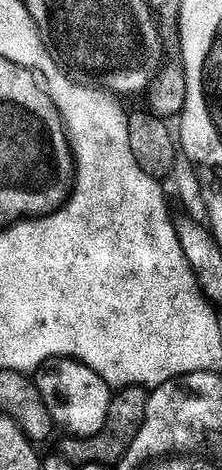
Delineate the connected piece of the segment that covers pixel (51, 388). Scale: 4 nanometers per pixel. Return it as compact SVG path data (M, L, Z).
M57 355L36 368L34 382L38 393L42 393L42 401L46 401L46 409L50 409L53 424L59 430L61 427L61 432L93 435L102 429L113 392L106 381L102 381L102 377L98 377L98 373L94 373L94 369L90 369L86 363L66 355Z

